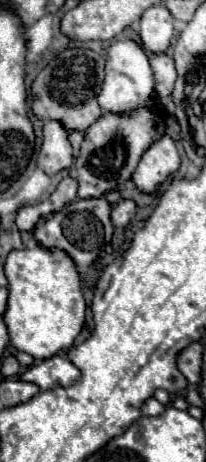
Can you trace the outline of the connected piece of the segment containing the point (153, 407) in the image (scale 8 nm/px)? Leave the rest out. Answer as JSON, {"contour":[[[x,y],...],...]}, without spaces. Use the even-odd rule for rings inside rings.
{"contour":[[[149,398],[149,400],[143,404],[143,408],[141,408],[141,414],[143,414],[143,416],[159,416],[159,414],[163,414],[163,412],[165,412],[165,406],[159,404],[155,398]]]}

